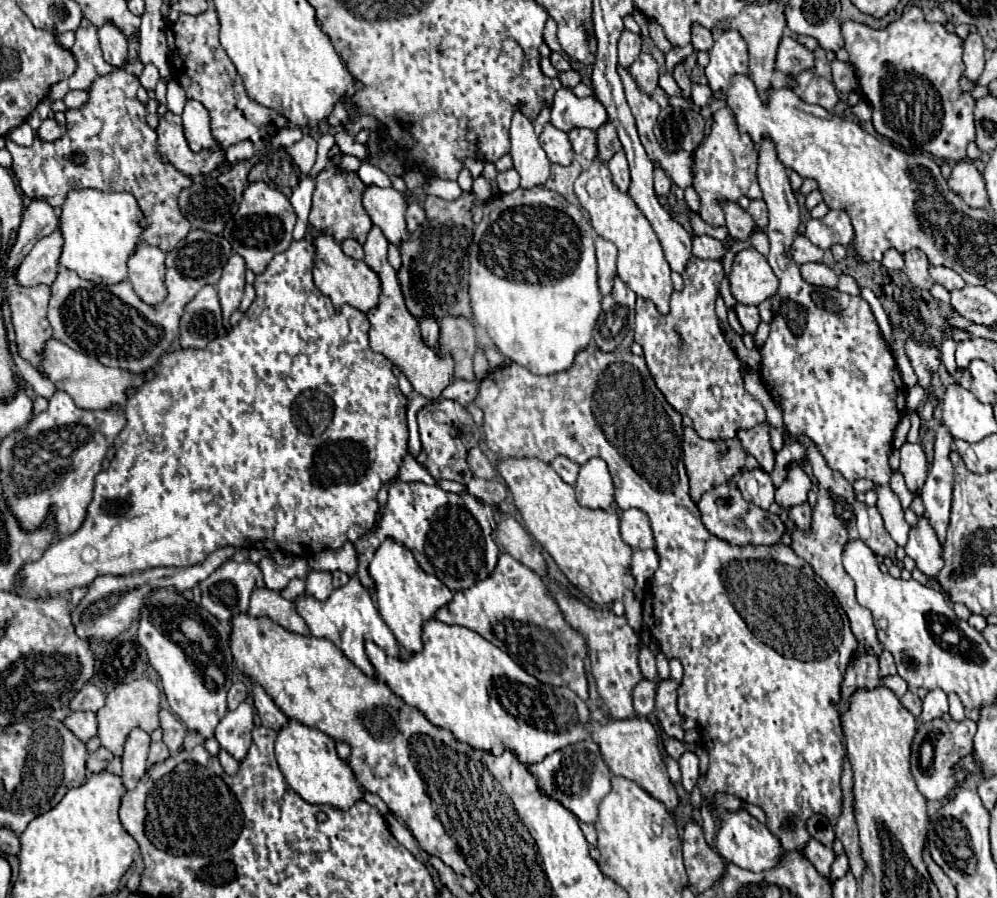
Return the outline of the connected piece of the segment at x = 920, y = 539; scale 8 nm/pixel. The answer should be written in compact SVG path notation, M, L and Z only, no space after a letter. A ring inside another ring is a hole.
M920 518L918 526L910 530L908 544L904 546L904 550L928 578L934 578L934 580L938 578L940 570L944 568L944 560L940 554L942 546L926 518Z

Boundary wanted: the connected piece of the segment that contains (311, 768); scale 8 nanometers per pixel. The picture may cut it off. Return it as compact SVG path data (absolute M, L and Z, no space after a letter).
M290 720L288 726L278 732L276 760L288 786L298 792L306 802L328 804L338 810L348 810L360 798L364 798L364 788L358 784L348 760L342 760L338 756L336 742L316 728L308 728L296 720Z

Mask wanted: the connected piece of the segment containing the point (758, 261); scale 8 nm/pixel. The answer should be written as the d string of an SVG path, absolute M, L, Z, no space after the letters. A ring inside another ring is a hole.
M752 246L734 256L728 280L732 296L740 304L760 304L778 290L778 278L768 266L768 260Z

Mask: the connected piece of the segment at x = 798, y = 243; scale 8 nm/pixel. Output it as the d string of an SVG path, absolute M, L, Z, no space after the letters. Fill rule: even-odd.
M796 236L790 252L792 252L792 258L796 264L822 262L824 260L824 252L818 246L814 246L806 236Z

